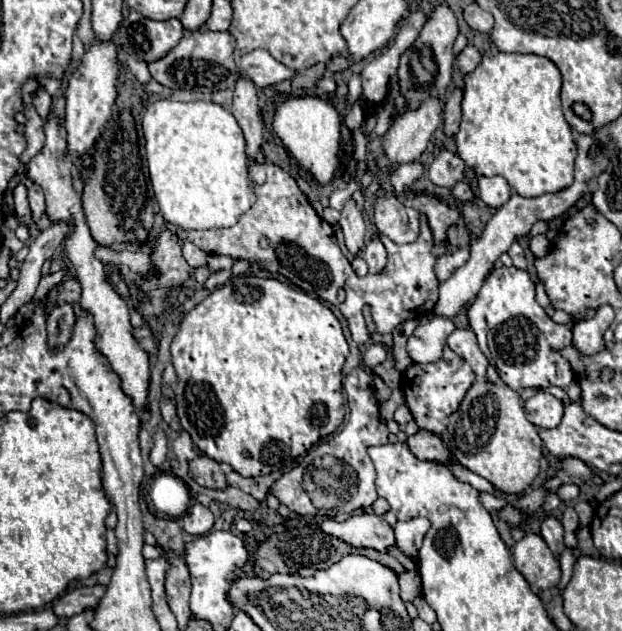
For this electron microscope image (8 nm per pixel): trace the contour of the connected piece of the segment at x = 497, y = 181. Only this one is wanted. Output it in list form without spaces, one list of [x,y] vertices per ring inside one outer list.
[[[500,175],[480,177],[478,179],[478,189],[480,189],[480,199],[486,205],[490,205],[492,209],[498,209],[498,207],[506,205],[508,199],[510,199],[510,195],[512,195],[512,187]]]

